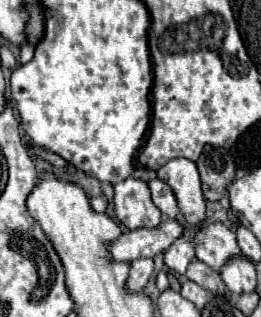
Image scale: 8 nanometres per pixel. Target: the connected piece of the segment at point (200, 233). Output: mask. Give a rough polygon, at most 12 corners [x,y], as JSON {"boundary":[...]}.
{"boundary":[[221,222],[191,230],[197,258],[217,272],[241,254],[235,232]]}

